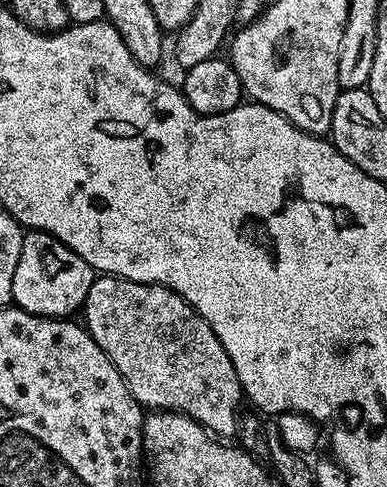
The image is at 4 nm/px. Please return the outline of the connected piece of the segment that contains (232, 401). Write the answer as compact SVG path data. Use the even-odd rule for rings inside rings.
M97 275L94 276L93 282L91 283L91 291L87 291L87 299L83 306L84 313L85 318L83 318L83 324L85 328L88 329L89 334L95 339L95 343L99 343L99 347L111 359L111 363L117 368L119 375L123 375L123 383L127 383L131 395L141 406L149 411L168 411L170 413L187 415L191 419L198 421L203 428L208 429L218 439L236 438L239 414L242 412L242 410L240 411L241 401L243 402L239 375L235 375L235 367L231 363L231 359L227 355L223 343L219 343L215 331L211 331L208 323L178 293L170 289L165 289L161 285L144 285L143 283L128 281L122 277Z

